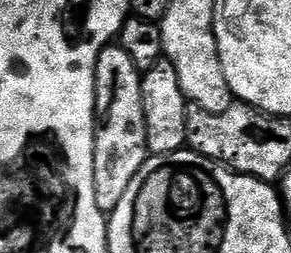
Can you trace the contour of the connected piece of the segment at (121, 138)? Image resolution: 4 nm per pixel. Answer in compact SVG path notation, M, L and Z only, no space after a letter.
M117 44L106 46L96 60L96 96L94 97L94 159L92 172L96 184L96 204L103 214L110 215L120 204L128 184L146 162L146 129L142 99L143 71L132 64L128 52Z

